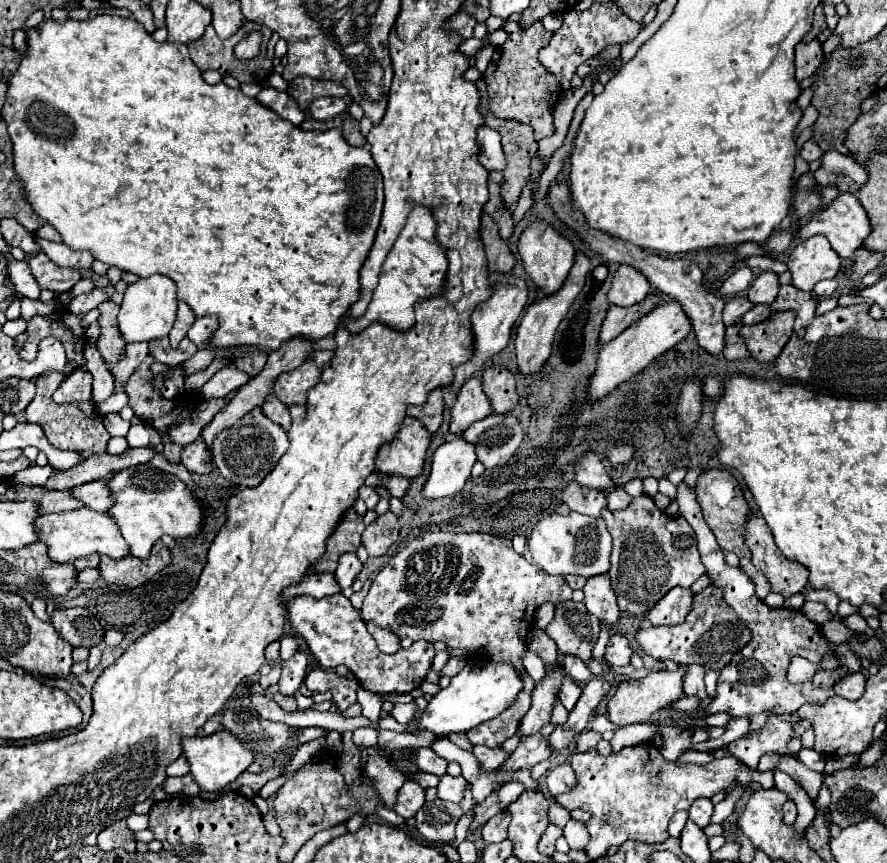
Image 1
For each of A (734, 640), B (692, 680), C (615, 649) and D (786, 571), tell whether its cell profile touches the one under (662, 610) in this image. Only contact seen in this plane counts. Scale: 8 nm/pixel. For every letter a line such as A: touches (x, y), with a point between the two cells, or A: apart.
A: touches (682, 621)
B: apart
C: apart
D: apart

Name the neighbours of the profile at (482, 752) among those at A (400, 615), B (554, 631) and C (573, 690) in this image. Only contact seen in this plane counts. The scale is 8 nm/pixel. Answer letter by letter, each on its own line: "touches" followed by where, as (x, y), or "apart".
A: touches (486, 746)
B: apart
C: apart

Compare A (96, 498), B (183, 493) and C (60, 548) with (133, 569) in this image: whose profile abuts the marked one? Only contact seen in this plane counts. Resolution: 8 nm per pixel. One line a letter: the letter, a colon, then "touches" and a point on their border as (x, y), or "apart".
A: apart
B: touches (149, 552)
C: touches (113, 557)

